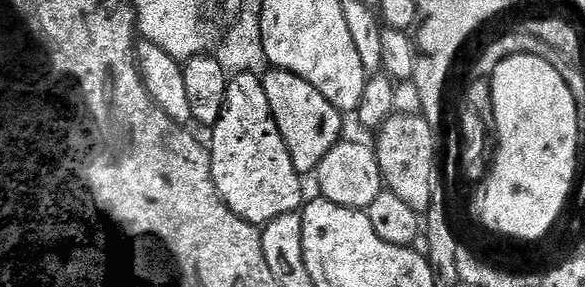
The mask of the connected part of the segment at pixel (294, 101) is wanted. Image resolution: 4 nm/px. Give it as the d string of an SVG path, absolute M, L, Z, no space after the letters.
M266 69L263 81L267 104L271 104L275 124L279 124L279 132L287 144L287 152L291 152L291 164L295 164L298 174L312 175L319 168L323 156L327 156L327 152L331 152L331 148L335 148L335 144L342 141L342 111L334 108L331 100L327 100L323 92L319 92L319 88L311 88L307 80L286 70Z

